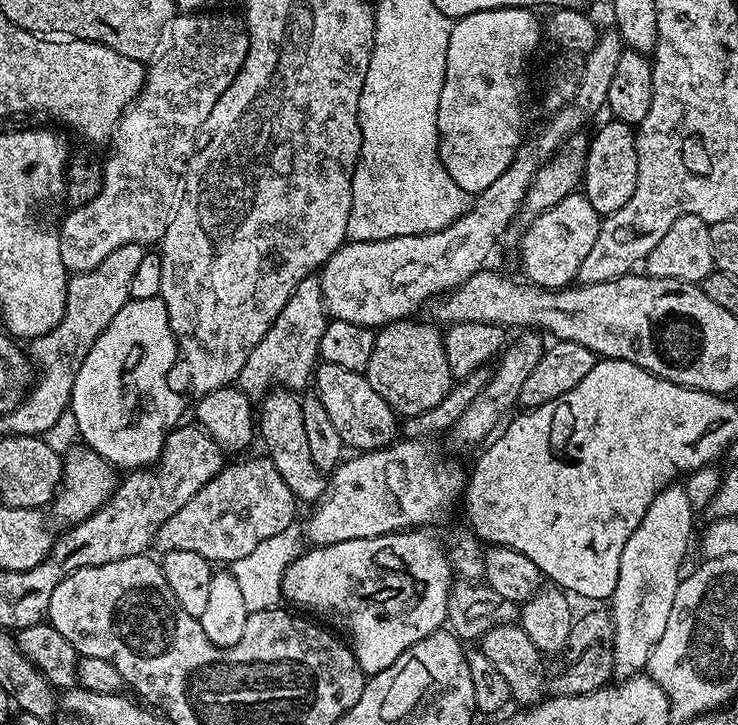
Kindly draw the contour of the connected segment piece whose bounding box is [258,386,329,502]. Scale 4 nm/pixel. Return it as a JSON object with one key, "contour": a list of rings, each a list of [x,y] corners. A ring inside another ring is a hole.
{"contour":[[[283,386],[273,387],[258,404],[258,436],[259,439],[264,439],[264,444],[268,447],[268,459],[274,462],[278,474],[282,474],[282,482],[290,486],[297,501],[319,502],[328,491],[329,481],[325,473],[320,472],[318,466],[314,466],[314,458],[310,458],[310,446],[302,423],[300,402],[301,397],[295,391]]]}

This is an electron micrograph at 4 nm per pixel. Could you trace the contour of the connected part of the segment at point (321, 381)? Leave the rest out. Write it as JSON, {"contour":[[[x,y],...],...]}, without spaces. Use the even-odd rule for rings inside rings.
{"contour":[[[321,363],[314,373],[314,394],[326,406],[326,415],[338,429],[342,442],[357,453],[387,448],[398,436],[398,416],[392,407],[370,386],[364,372],[342,370],[342,366]],[[397,420],[397,424],[396,424]],[[397,432],[397,436],[396,436]]]}

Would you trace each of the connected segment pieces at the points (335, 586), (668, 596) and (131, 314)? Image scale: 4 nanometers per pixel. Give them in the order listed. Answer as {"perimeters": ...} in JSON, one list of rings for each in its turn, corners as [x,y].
{"perimeters":[[[[421,526],[415,530],[389,532],[387,536],[375,536],[372,540],[347,540],[337,544],[321,544],[311,547],[310,552],[307,552],[307,550],[301,551],[285,570],[284,577],[281,578],[283,599],[285,601],[293,600],[298,607],[305,608],[305,610],[300,609],[305,613],[317,612],[318,615],[325,616],[329,620],[329,622],[327,621],[329,625],[337,624],[338,627],[345,628],[349,632],[349,636],[346,636],[348,648],[354,654],[360,669],[364,671],[365,677],[376,676],[382,670],[386,670],[386,666],[394,666],[396,659],[406,650],[410,650],[410,646],[422,642],[422,638],[426,638],[430,634],[441,631],[448,619],[448,593],[451,592],[454,583],[454,569],[450,563],[450,556],[446,548],[444,552],[439,538],[428,531],[432,530]]],[[[673,482],[667,488],[663,488],[654,498],[654,502],[650,502],[650,510],[646,510],[646,514],[642,518],[642,522],[638,522],[638,530],[634,530],[634,534],[630,534],[630,542],[626,542],[626,550],[622,550],[622,562],[618,566],[618,586],[614,586],[614,594],[610,598],[610,615],[612,625],[614,626],[614,638],[612,639],[612,670],[617,677],[627,678],[643,673],[648,666],[648,659],[654,650],[654,646],[658,642],[658,638],[662,638],[662,633],[666,630],[666,622],[670,619],[670,606],[674,606],[674,594],[678,594],[678,586],[682,579],[682,571],[680,567],[684,564],[684,555],[688,552],[688,543],[692,540],[692,500],[688,497],[688,492],[684,488],[679,488],[679,483]]],[[[159,296],[128,299],[126,306],[114,314],[114,322],[102,330],[98,342],[90,346],[90,354],[86,354],[86,362],[82,362],[78,378],[74,378],[70,411],[76,419],[79,439],[117,470],[144,470],[155,465],[169,432],[185,419],[184,400],[168,381],[175,364],[178,364],[176,336],[170,330],[164,301]]]]}

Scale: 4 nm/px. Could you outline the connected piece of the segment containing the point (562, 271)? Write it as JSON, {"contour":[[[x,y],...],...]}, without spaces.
{"contour":[[[577,190],[559,200],[554,206],[547,208],[545,212],[533,215],[531,219],[532,225],[525,230],[524,237],[520,240],[520,268],[524,271],[523,279],[545,290],[569,287],[579,277],[582,261],[586,259],[586,254],[590,254],[590,249],[598,239],[602,219],[598,210],[590,206],[583,191]]]}

